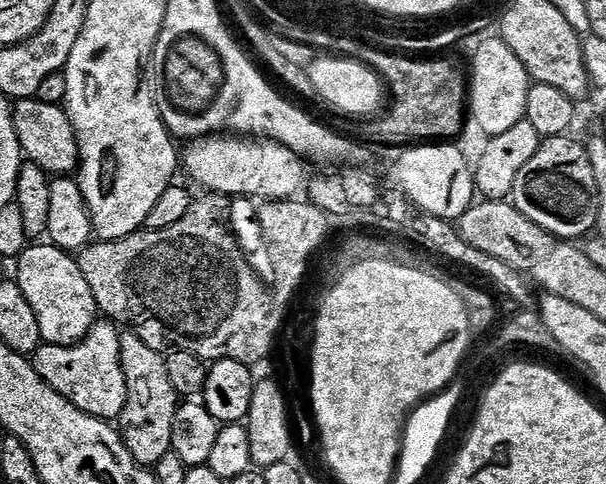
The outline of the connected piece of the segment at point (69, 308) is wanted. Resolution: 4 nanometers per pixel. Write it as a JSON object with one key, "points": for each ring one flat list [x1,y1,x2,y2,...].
{"points":[[42,241,37,245,27,246,18,256,16,266,16,282,20,285,24,297,28,297,32,313,36,313,36,325,40,325,43,343,65,347,79,343,92,329,100,312,96,297,92,297,92,289,88,289,84,273,80,273,77,258,69,251,62,251,59,247]]}

